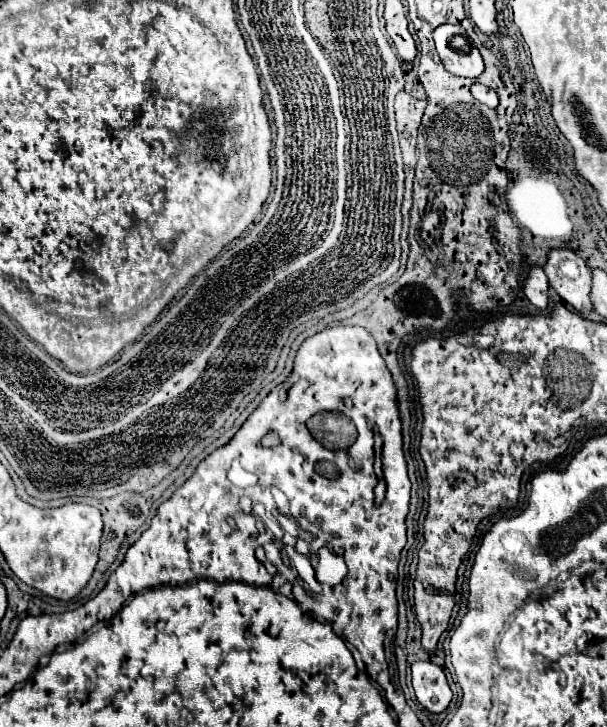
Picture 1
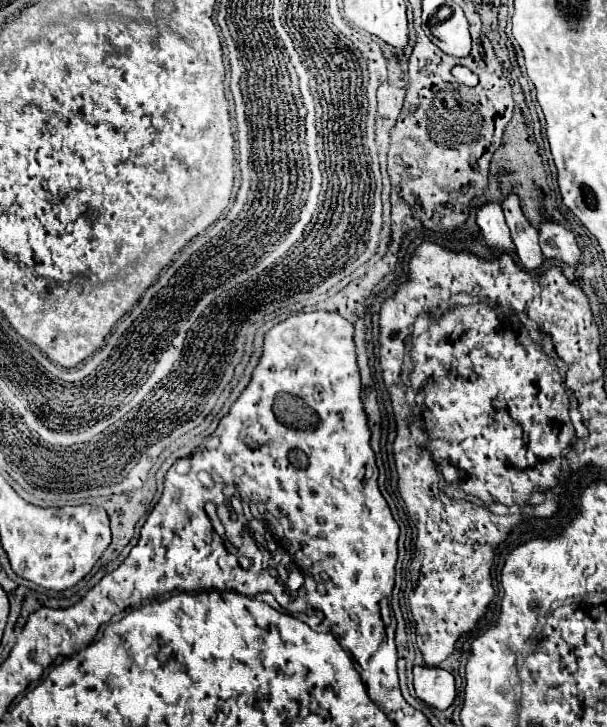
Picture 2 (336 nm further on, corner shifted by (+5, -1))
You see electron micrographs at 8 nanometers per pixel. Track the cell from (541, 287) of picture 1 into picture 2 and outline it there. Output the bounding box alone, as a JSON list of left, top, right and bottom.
[476,202,516,256]

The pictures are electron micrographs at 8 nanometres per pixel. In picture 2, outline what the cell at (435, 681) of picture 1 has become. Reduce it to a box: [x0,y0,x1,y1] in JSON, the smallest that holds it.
[414,666,454,710]

